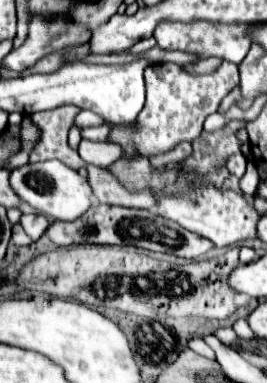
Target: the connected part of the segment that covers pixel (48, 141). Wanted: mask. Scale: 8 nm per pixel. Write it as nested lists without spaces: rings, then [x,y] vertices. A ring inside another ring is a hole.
[[[60,106],[54,110],[32,114],[32,120],[42,130],[42,140],[34,148],[30,162],[44,162],[56,158],[74,170],[82,166],[78,152],[68,146],[68,134],[74,126],[72,120],[76,118],[76,112],[80,111],[81,109],[76,106]]]

